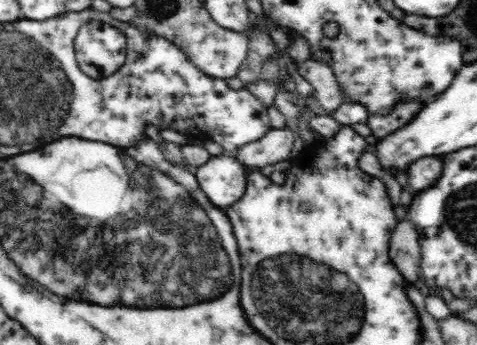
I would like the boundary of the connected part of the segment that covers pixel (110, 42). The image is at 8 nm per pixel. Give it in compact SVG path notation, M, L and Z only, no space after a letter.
M108 23L82 25L75 38L78 66L94 80L114 74L124 64L127 48L125 34Z

